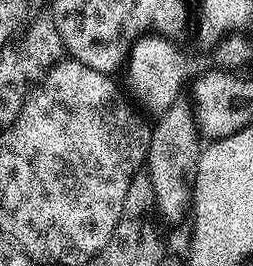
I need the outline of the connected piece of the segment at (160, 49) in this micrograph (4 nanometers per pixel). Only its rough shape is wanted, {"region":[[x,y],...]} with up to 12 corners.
{"region":[[151,33],[133,45],[128,81],[154,115],[214,65]]}

